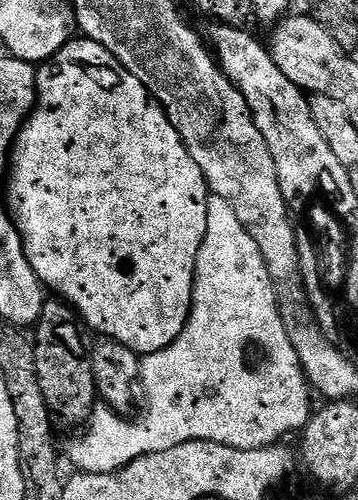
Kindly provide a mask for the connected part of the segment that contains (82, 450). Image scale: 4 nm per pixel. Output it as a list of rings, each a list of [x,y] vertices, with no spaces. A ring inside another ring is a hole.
[[[216,197],[210,198],[207,205],[207,233],[203,237],[203,245],[199,249],[199,257],[195,261],[195,281],[193,282],[193,304],[189,310],[189,320],[185,323],[183,333],[167,349],[156,351],[141,359],[141,377],[139,380],[140,390],[145,390],[145,399],[149,404],[145,407],[145,412],[138,419],[118,415],[110,407],[98,405],[93,408],[93,416],[89,418],[83,430],[69,443],[69,459],[74,463],[78,472],[87,475],[102,475],[103,473],[115,473],[121,471],[131,461],[135,461],[140,455],[150,455],[151,453],[163,453],[167,449],[175,449],[175,445],[183,445],[191,441],[208,441],[208,443],[218,443],[227,445],[236,451],[250,451],[251,449],[263,449],[271,447],[282,442],[284,435],[300,433],[304,431],[309,423],[309,417],[315,410],[313,404],[314,396],[311,394],[311,388],[308,379],[305,377],[305,370],[301,367],[299,353],[295,353],[295,345],[291,345],[291,337],[287,337],[285,322],[281,316],[281,309],[277,306],[277,290],[273,288],[271,277],[267,273],[267,265],[263,261],[263,253],[259,253],[259,245],[243,229],[243,221],[235,217],[235,209],[227,205],[227,201]],[[254,347],[259,354],[265,358],[265,367],[257,368],[249,364],[249,359],[245,356],[245,351]]]

